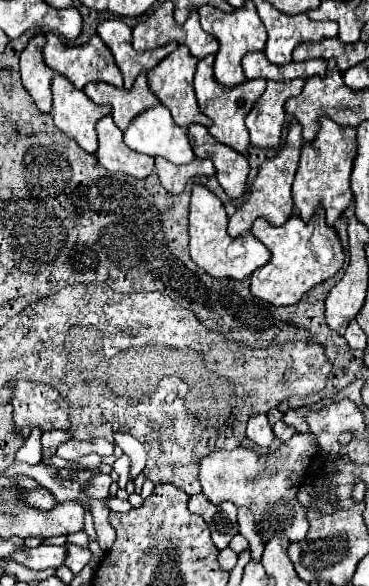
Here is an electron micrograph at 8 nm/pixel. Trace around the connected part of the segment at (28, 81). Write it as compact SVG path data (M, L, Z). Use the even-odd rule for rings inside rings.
M40 31L30 39L30 43L20 55L20 75L22 75L22 85L36 101L36 107L42 113L48 113L52 109L50 83L52 83L54 71L44 63L44 57L42 57L44 39L46 37Z

